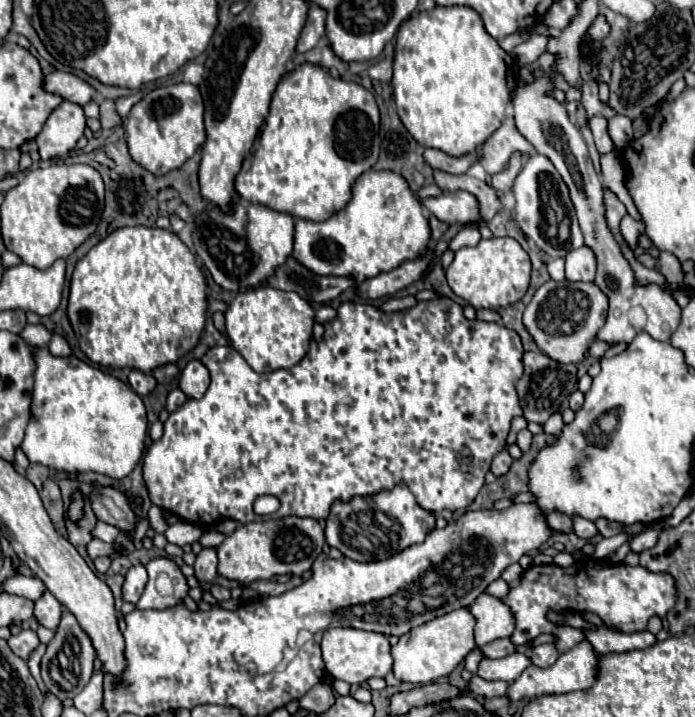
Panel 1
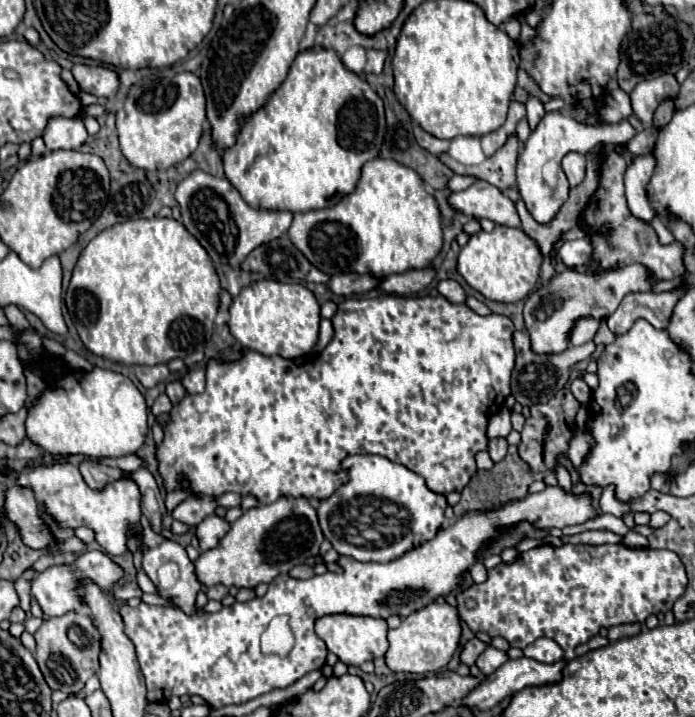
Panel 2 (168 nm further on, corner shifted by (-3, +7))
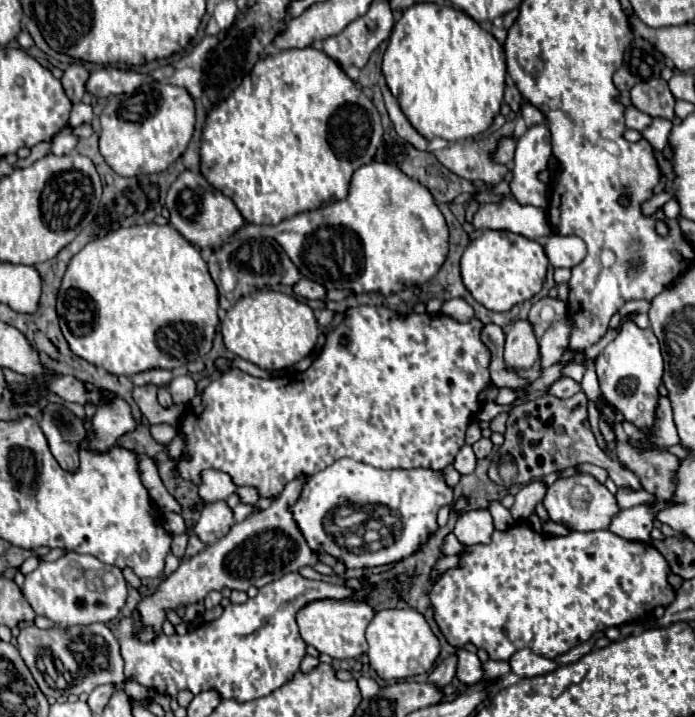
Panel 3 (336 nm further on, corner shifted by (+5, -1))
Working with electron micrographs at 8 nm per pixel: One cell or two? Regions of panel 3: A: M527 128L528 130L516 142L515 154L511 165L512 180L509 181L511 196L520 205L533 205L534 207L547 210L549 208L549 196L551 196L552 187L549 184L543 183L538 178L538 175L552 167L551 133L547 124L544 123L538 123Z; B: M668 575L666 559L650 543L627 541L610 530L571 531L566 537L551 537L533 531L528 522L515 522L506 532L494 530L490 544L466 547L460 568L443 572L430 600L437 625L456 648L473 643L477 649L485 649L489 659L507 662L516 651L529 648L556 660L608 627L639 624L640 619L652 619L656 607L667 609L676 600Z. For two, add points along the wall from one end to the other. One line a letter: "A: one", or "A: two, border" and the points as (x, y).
A: one
B: one

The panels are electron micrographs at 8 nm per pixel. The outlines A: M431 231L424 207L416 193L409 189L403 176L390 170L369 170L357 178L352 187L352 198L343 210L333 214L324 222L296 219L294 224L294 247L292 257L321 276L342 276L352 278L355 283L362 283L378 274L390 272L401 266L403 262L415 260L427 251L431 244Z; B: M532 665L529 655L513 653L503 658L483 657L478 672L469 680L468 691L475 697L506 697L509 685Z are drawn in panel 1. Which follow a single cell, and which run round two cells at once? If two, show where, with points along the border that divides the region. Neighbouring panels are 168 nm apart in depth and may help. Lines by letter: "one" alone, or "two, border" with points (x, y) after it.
A: one
B: two, border (475, 674), (487, 680), (505, 680), (510, 682)

